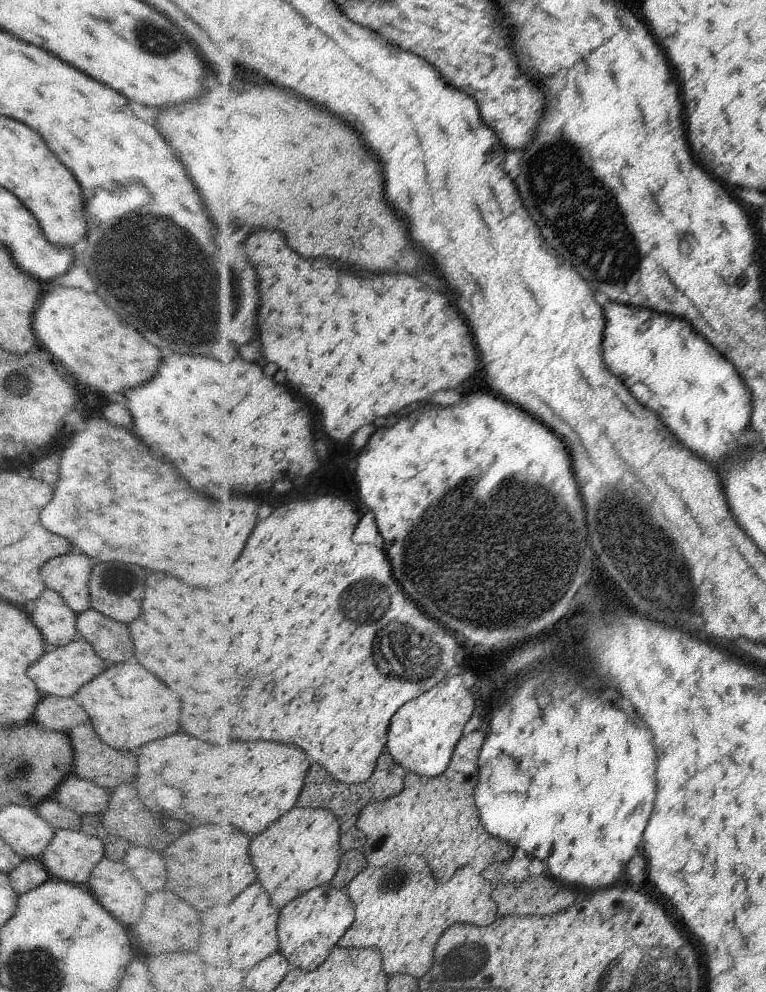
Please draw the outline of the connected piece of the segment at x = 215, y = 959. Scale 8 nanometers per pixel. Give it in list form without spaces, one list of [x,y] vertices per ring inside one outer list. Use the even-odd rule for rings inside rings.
[[[258,880],[234,902],[213,906],[204,912],[200,956],[214,966],[236,966],[250,970],[281,950],[279,924],[281,909],[272,902],[271,894]]]

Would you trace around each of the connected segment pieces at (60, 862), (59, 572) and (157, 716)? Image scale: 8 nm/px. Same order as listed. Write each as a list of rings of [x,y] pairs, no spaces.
[[[58,829],[39,858],[51,878],[85,887],[92,869],[105,857],[101,838],[84,831]]]
[[[73,551],[48,560],[40,570],[46,589],[58,592],[62,600],[77,614],[91,608],[89,580],[97,558]]]
[[[136,658],[108,666],[102,674],[82,686],[73,699],[86,710],[94,730],[110,748],[136,750],[152,740],[166,738],[180,728],[180,696],[164,682],[160,684],[158,678],[136,662]]]

